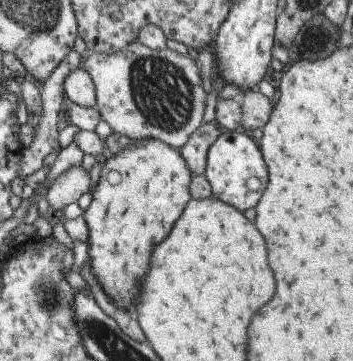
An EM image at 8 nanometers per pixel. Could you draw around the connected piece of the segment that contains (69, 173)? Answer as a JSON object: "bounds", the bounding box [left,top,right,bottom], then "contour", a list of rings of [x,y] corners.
{"bounds":[44,166,90,218],"contour":[[[80,166],[68,168],[62,172],[50,184],[44,195],[51,211],[50,214],[58,218],[64,207],[78,201],[78,197],[86,193],[88,187],[90,187],[90,179]]]}

